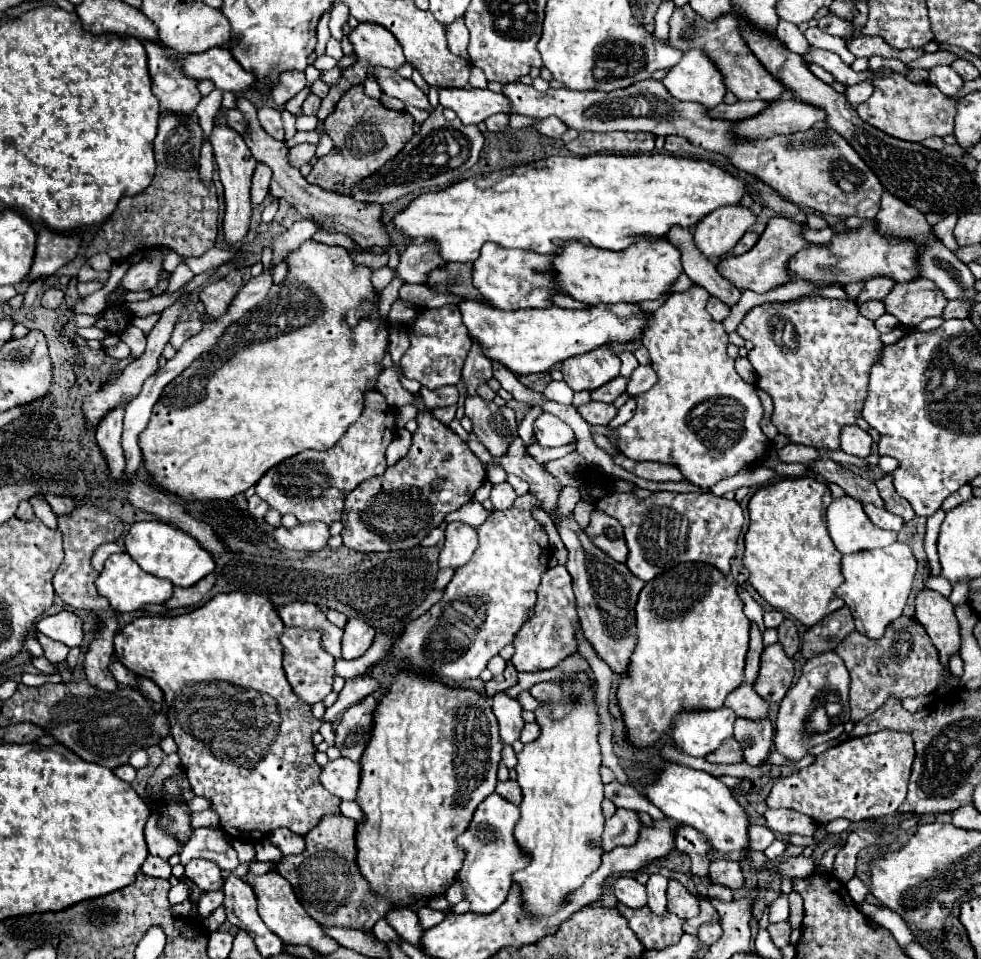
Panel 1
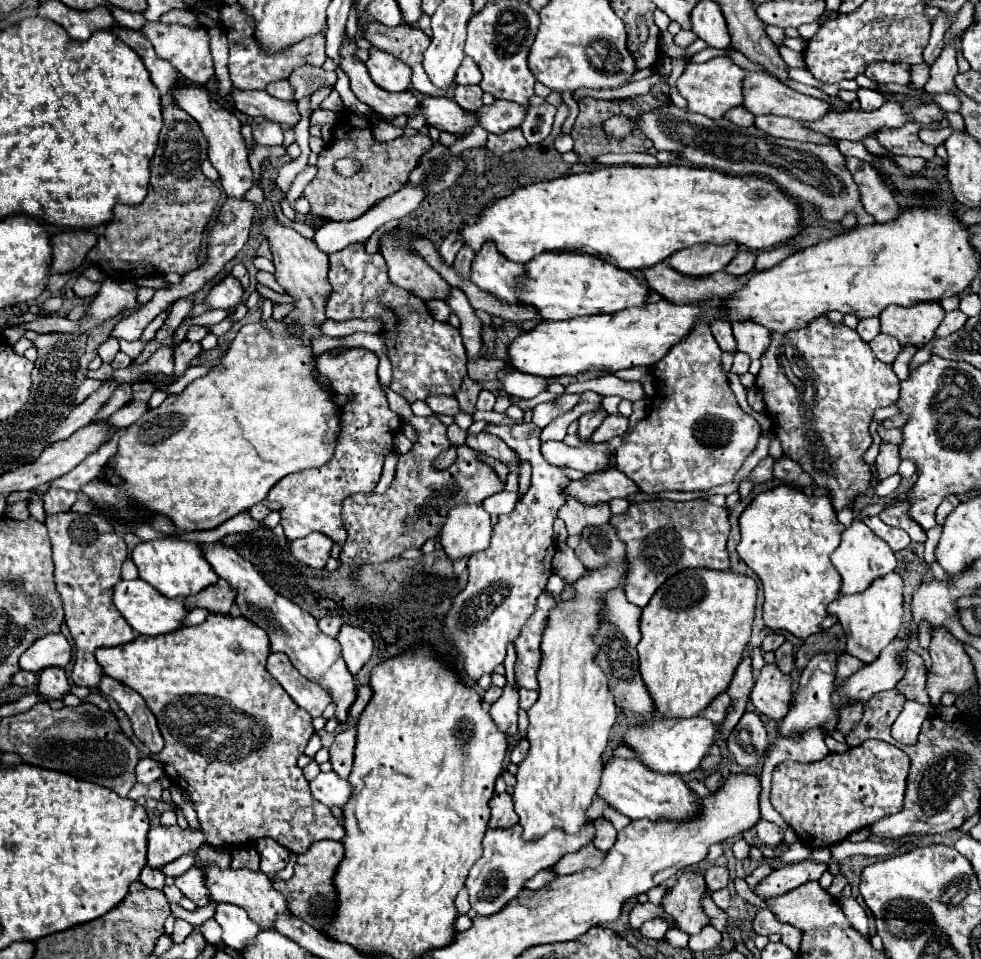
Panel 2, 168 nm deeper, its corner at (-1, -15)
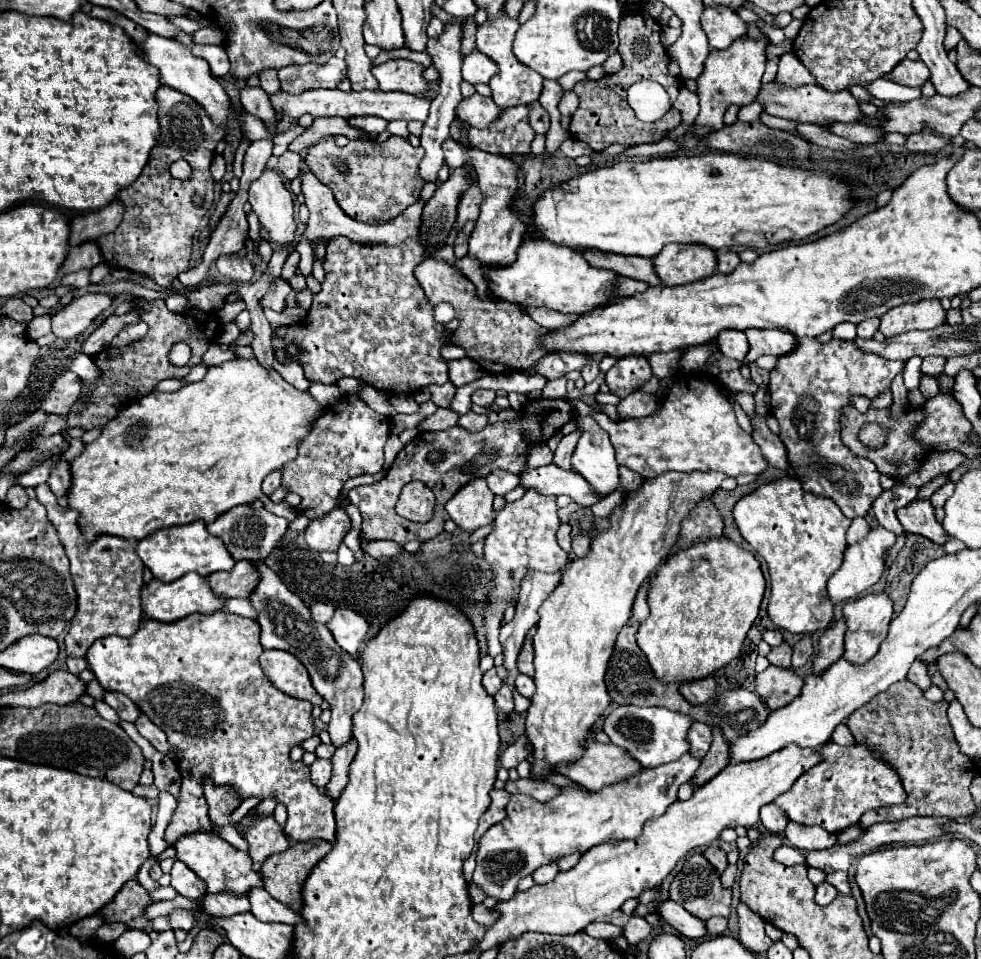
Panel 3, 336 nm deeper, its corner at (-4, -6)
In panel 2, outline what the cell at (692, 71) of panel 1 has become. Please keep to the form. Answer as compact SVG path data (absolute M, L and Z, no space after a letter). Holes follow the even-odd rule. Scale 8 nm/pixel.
M728 56L712 58L704 64L688 64L684 74L678 78L676 86L680 94L688 100L688 110L696 114L704 114L708 118L722 118L730 108L742 106L742 80L746 76L746 70L736 66Z

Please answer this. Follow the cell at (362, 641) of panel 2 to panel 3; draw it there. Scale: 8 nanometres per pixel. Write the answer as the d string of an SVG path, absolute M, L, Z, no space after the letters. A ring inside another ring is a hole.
M339 607L333 615L333 619L327 623L327 627L331 629L339 647L353 657L363 647L367 631L369 631L369 623L359 613L351 611L347 607Z

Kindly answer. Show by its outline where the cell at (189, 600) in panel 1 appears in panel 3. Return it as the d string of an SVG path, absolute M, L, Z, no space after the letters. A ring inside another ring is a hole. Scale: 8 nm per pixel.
M237 561L231 571L219 571L205 577L211 591L223 597L249 597L259 581L259 573L251 561Z

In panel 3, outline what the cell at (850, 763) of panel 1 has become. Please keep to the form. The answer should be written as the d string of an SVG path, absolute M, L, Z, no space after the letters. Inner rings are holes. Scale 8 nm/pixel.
M829 741L821 747L821 755L821 763L803 773L787 793L773 801L791 821L801 825L819 825L829 833L837 833L857 825L861 815L869 809L899 805L907 799L895 767L871 751L871 747L859 743L843 747Z

